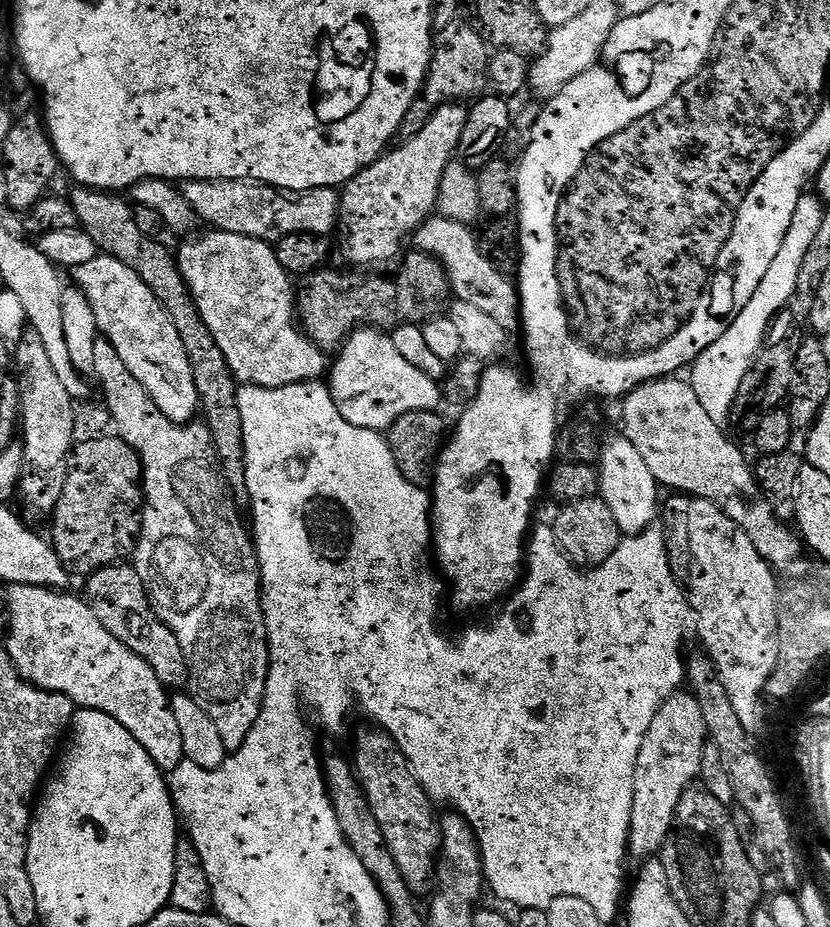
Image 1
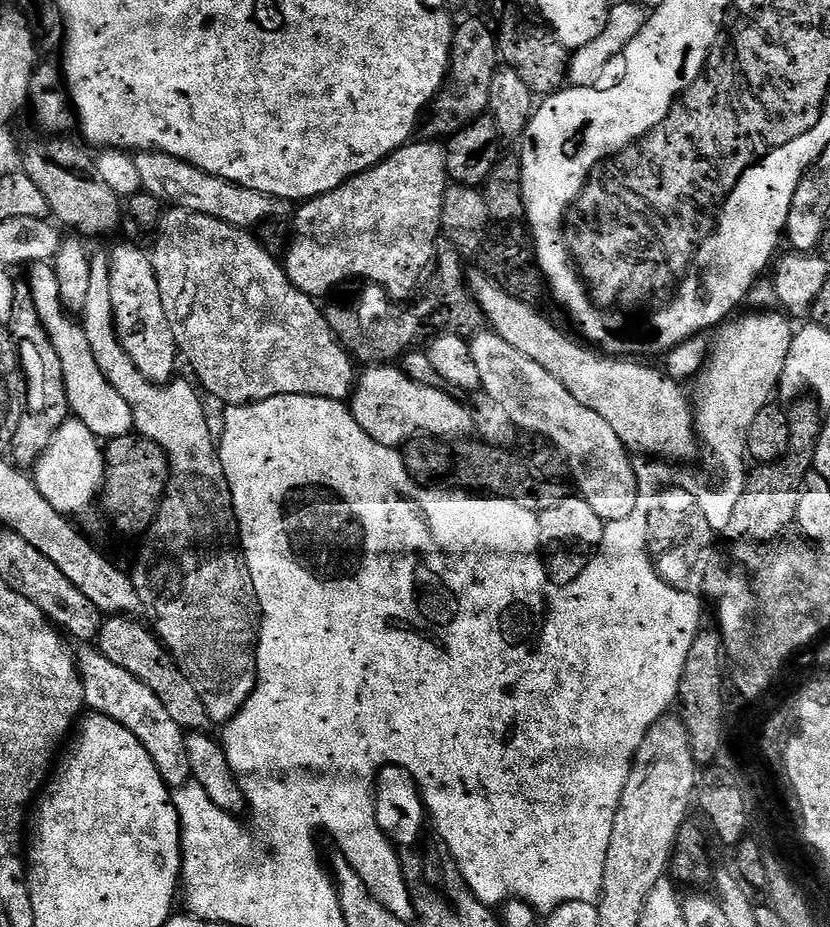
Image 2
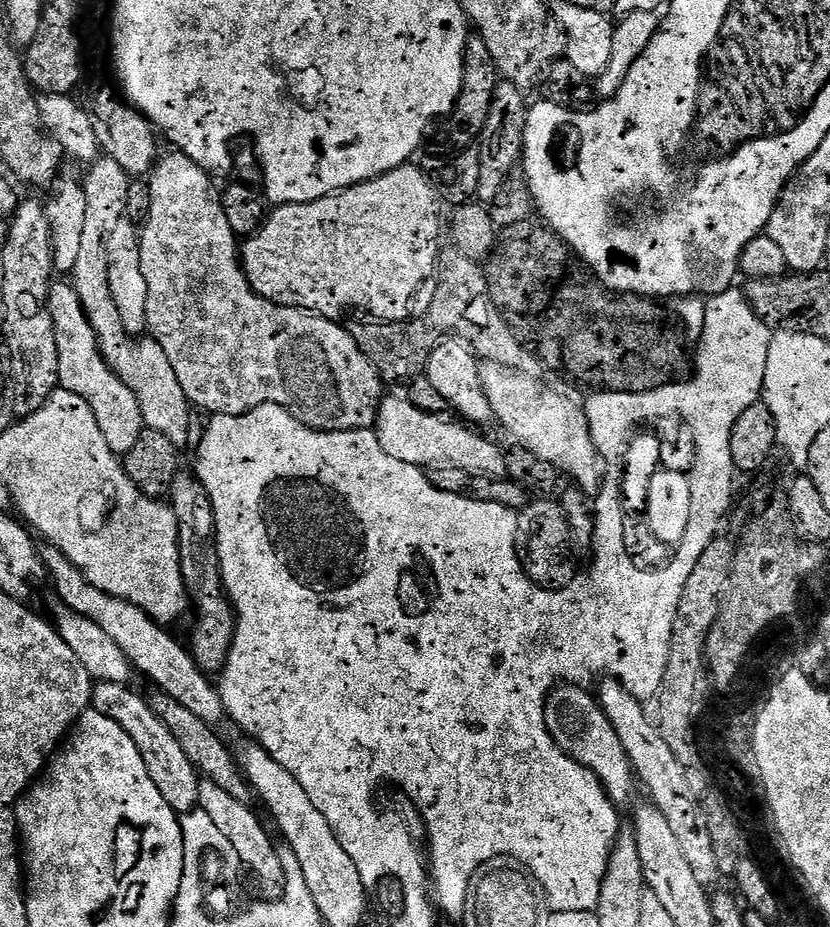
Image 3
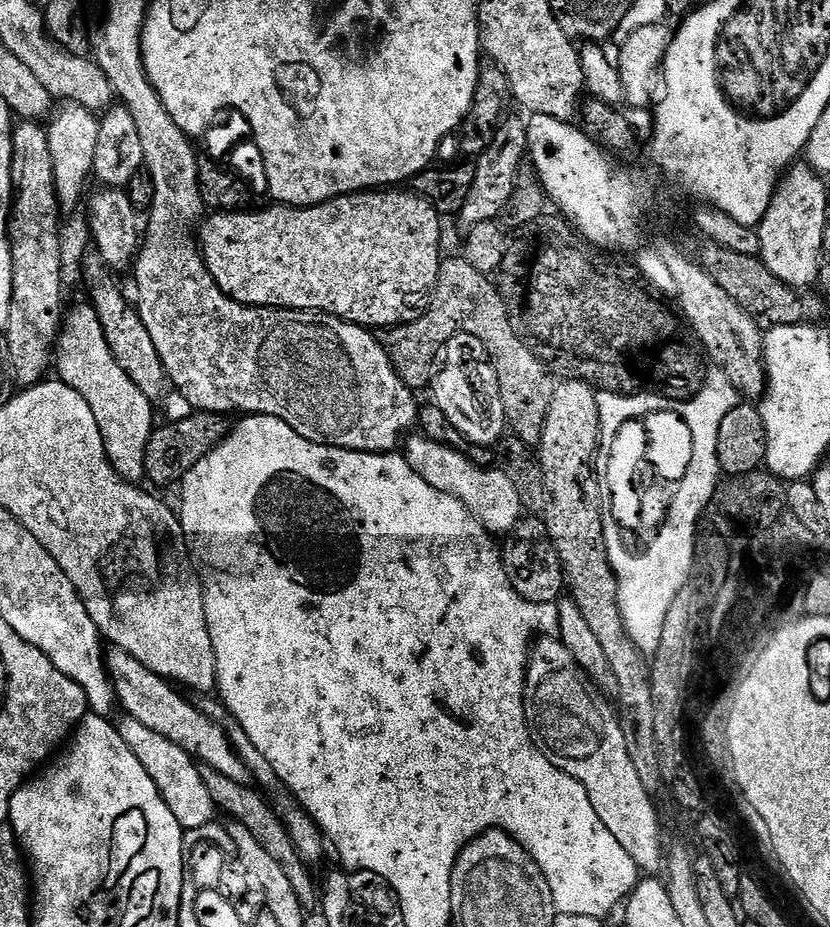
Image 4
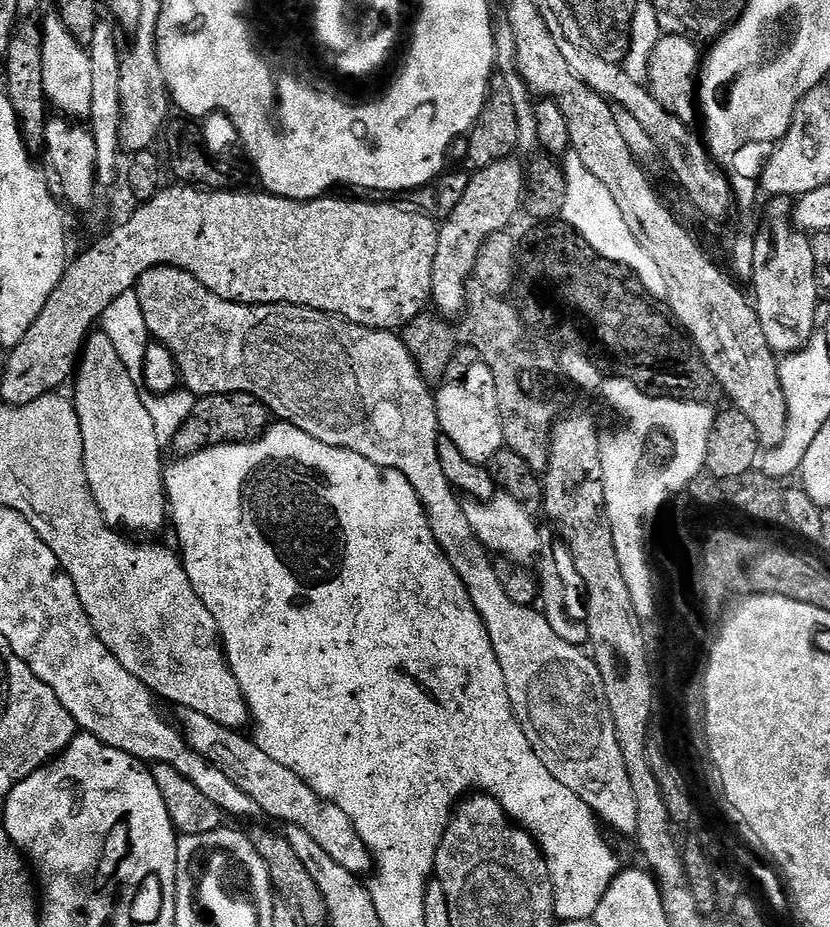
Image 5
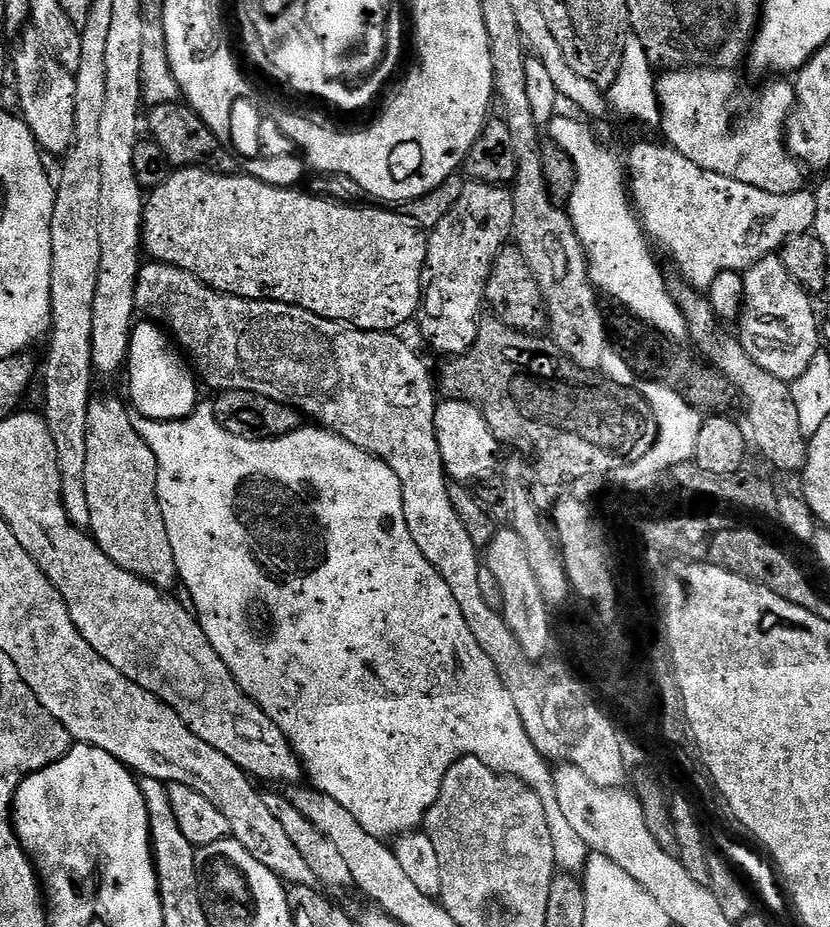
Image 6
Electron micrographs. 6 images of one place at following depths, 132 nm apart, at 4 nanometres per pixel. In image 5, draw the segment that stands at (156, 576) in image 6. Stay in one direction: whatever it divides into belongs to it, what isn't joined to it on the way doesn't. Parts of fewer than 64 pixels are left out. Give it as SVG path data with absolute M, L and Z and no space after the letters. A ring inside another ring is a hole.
M93 331L85 340L74 373L74 403L78 422L82 426L86 482L94 494L94 502L102 518L112 528L124 534L156 532L166 524L166 517L169 515L168 498L164 494L166 464L165 461L160 461L162 445L154 430L154 418L150 418L150 410L146 410L144 405L141 385L134 378L130 378L130 370L122 366L122 358L118 358L118 350L114 350L111 335L107 331L100 331Z

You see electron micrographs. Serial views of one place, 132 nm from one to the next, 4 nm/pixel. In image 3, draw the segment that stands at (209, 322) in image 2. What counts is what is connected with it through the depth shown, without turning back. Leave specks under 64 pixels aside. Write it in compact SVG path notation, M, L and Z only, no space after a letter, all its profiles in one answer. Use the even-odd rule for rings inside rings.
M168 150L168 153L166 153L165 156L163 153L163 155L157 159L156 167L152 169L146 180L146 183L150 186L150 198L152 201L150 202L150 214L148 215L148 219L143 221L142 227L139 229L140 249L142 250L142 275L146 277L146 294L148 295L146 298L147 331L150 333L151 339L157 340L157 342L162 346L162 350L166 350L166 358L170 358L170 366L174 366L174 374L178 374L178 382L181 384L182 390L186 394L189 405L195 406L197 409L199 409L198 407L205 408L205 410L208 411L208 414L215 414L218 416L237 416L243 412L254 410L263 404L277 404L278 406L285 408L290 414L297 416L306 426L310 426L319 432L349 432L350 430L372 428L376 423L376 415L380 409L380 402L386 395L386 385L381 380L378 370L371 364L370 358L368 358L359 348L358 342L352 336L351 331L349 331L347 327L345 329L343 328L343 323L328 320L324 316L317 316L315 312L307 312L301 308L287 308L281 304L275 304L266 298L262 298L254 289L252 289L250 282L244 273L241 245L238 243L238 238L234 234L234 230L230 230L230 221L226 219L226 210L222 210L222 202L220 201L221 189L218 187L218 184L216 188L216 184L212 180L215 179L213 179L210 173L208 173L204 168L198 167L195 162L185 154L185 152L179 150Z

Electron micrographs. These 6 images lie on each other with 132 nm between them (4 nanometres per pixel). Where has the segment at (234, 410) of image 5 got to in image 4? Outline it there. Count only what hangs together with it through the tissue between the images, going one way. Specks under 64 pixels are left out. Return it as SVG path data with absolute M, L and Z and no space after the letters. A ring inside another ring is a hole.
M193 411L188 415L192 416L176 420L173 424L164 424L161 428L160 425L153 427L144 459L144 474L149 481L152 479L156 484L179 485L188 471L198 466L206 454L213 452L234 427L227 415L218 412Z

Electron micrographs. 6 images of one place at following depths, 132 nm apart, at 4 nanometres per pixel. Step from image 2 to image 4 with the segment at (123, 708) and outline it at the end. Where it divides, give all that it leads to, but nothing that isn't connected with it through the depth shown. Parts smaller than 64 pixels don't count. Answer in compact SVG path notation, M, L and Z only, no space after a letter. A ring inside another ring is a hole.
M121 715L119 719L118 727L126 746L134 750L134 758L142 762L142 767L146 769L146 774L150 774L154 786L158 786L158 794L162 794L162 802L166 802L170 814L174 814L178 826L187 833L213 823L215 816L212 815L217 815L218 809L214 798L210 798L210 790L206 790L201 765L186 750L182 750L182 746L170 742L170 738L164 738L157 731L142 726L142 722L125 715Z

